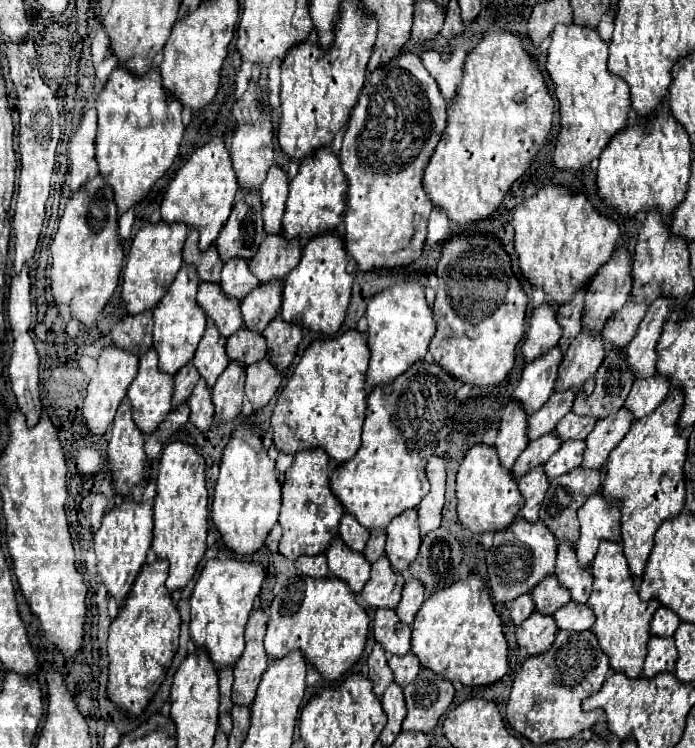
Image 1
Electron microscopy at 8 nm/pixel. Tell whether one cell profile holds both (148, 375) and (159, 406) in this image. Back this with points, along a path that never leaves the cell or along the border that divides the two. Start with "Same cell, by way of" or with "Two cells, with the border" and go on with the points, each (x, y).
Same cell, by way of (164, 386)

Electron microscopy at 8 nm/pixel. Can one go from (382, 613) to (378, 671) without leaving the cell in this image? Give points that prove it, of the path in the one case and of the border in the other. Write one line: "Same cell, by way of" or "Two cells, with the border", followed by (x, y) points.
Two cells, with the border (376, 643), (382, 644), (383, 648), (386, 648), (386, 651), (388, 652), (389, 656)

